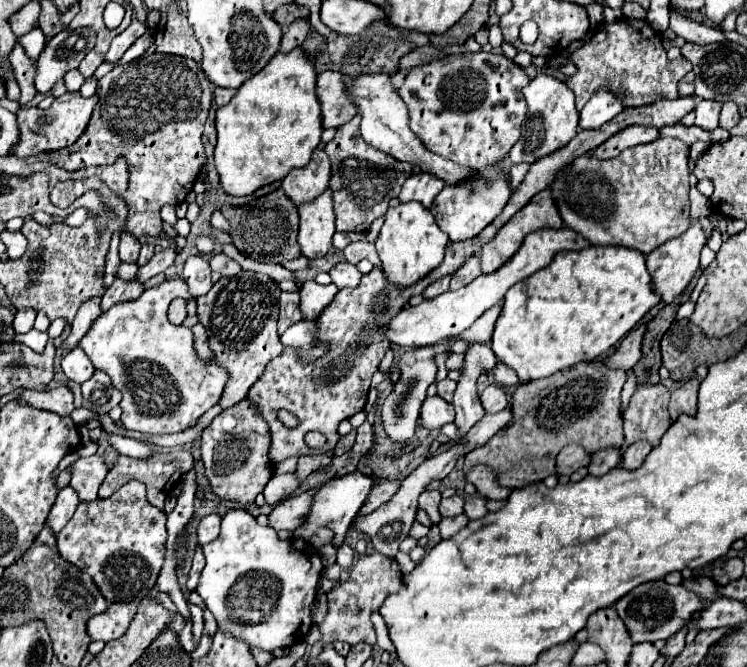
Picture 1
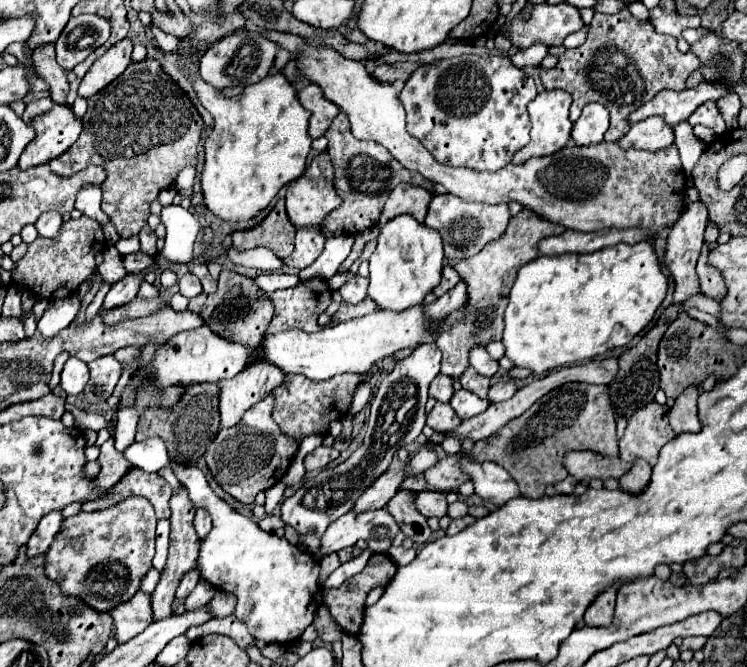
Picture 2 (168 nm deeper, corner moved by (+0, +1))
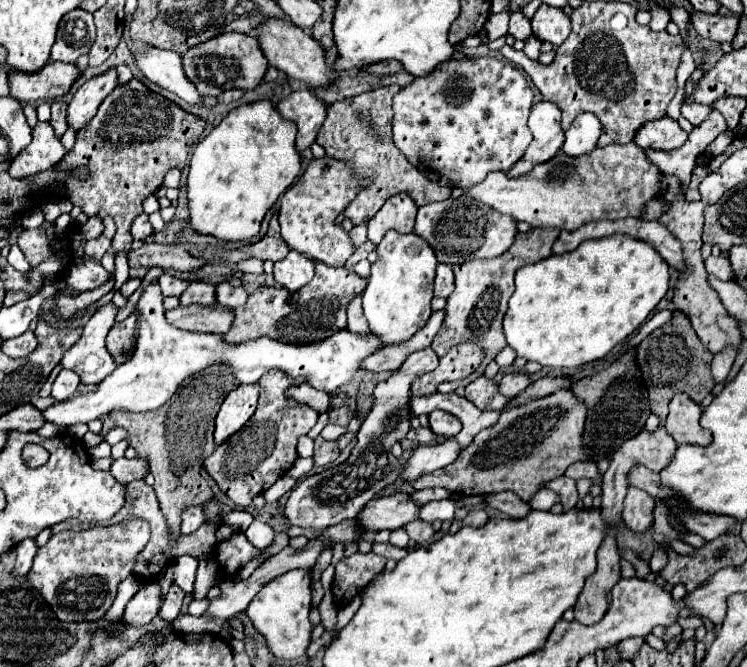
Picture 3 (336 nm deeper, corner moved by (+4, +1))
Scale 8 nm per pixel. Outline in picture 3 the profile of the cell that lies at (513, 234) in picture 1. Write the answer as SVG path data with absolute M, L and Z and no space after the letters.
M533 228L529 232L517 232L515 242L511 244L511 248L503 256L491 258L491 260L471 260L471 262L463 262L461 266L453 266L455 290L447 298L447 306L445 306L447 316L445 316L443 326L437 332L431 348L438 355L444 355L455 344L471 340L471 342L477 342L485 350L485 360L464 381L439 384L439 392L453 392L455 388L465 387L482 376L486 366L497 356L497 352L507 346L505 336L503 336L503 328L501 328L501 320L507 310L507 300L513 294L515 270L551 256L551 246L557 240L557 236L559 236L557 228Z

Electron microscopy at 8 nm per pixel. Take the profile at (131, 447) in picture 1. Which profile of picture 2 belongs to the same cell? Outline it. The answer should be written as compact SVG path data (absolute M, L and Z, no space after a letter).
M147 438L143 442L135 442L127 448L125 452L127 460L141 468L143 472L157 472L161 466L171 466L175 476L181 480L181 484L189 490L189 498L195 506L205 508L211 518L213 518L213 528L211 532L201 540L201 554L199 554L199 562L197 568L201 572L201 578L207 580L209 584L213 584L217 590L221 592L231 592L237 596L237 608L235 608L235 616L247 624L249 632L253 638L259 638L267 644L289 644L301 638L303 630L313 622L313 616L318 610L318 606L322 603L322 592L319 584L319 562L315 560L315 556L311 556L309 552L299 552L297 546L289 544L285 538L277 538L271 532L263 532L257 522L253 522L247 516L237 514L225 500L221 500L211 486L207 484L205 474L191 464L183 464L177 468L177 464L171 464L165 444L159 438Z

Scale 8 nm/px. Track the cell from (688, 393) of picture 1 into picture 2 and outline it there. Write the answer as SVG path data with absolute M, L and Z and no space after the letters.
M689 386L685 392L681 392L669 410L669 424L675 430L675 434L683 432L699 432L701 422L697 418L697 398L699 388Z

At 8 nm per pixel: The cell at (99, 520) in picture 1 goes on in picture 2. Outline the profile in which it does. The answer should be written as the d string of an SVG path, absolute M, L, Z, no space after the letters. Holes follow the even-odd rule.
M131 496L131 500L101 512L71 516L63 520L59 534L45 554L45 574L59 584L63 596L81 598L97 612L111 612L111 608L129 600L139 590L141 578L151 568L155 526L155 510L141 496ZM61 552L69 552L71 558L67 560L67 554L63 554L65 560L61 560Z

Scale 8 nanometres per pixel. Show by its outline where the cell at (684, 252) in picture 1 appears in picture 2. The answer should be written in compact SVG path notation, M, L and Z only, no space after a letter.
M693 202L685 208L685 212L681 214L681 218L671 226L669 236L667 236L667 252L665 252L665 264L667 270L671 272L673 280L675 280L675 304L683 304L685 300L689 300L693 294L701 292L699 286L699 276L695 272L695 264L697 258L701 254L703 248L703 234L705 234L705 226L707 226L707 208L701 202Z

